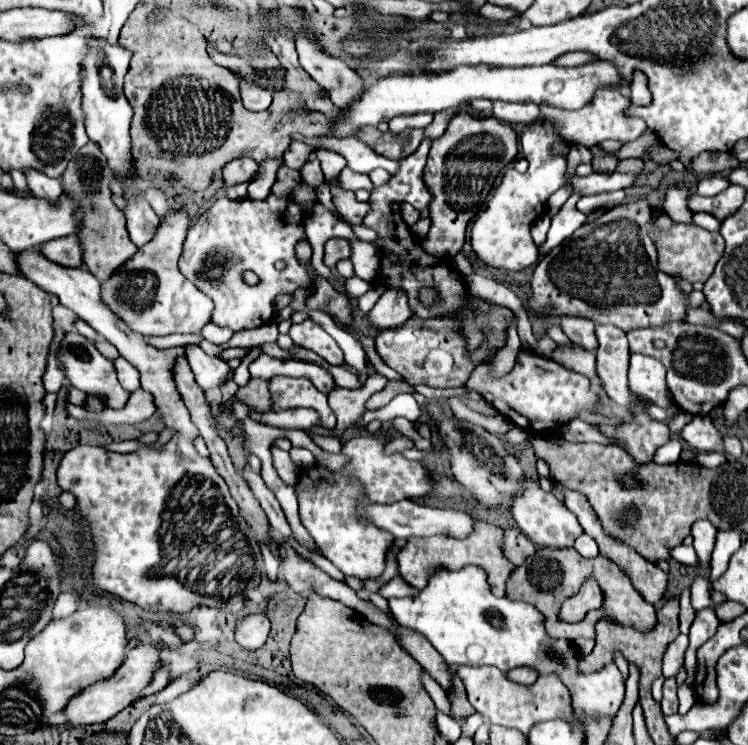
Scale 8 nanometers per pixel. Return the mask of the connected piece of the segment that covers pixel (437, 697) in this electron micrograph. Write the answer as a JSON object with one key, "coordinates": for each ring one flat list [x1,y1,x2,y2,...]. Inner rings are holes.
{"coordinates":[[425,669,421,671,421,681,425,686,429,696,433,700,435,707,442,712,443,714,451,717,454,719,460,726,463,725,465,719,464,718,457,718,451,711,450,702,448,700,446,692,433,680]]}

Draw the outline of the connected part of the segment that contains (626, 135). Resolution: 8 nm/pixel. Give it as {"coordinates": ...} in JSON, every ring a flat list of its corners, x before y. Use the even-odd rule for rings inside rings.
{"coordinates":[[607,86,607,88,597,90,593,100,589,104,585,104,581,110,563,110,563,108,553,108,549,104,543,104,543,106,539,106,539,110,541,110,539,116,545,122,553,124,555,134,569,144,581,144,587,148,595,146,603,140,619,140,625,144,625,142,637,140,647,130,643,120,631,120,631,118,623,116,623,108,627,108,627,104,629,104,629,100,619,90,615,90,613,86]]}

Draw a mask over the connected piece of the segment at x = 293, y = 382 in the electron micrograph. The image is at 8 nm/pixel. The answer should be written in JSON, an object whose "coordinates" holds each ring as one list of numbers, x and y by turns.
{"coordinates":[[271,378,271,392,275,392,275,410,287,408,315,408,321,414,323,428,335,428,335,414,321,394,307,378]]}

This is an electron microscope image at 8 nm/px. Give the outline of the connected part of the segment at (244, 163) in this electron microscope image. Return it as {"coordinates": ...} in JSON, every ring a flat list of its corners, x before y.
{"coordinates":[[239,158,239,160,231,160,231,164,227,164,223,168,223,178,225,178,225,188,227,186,235,186,241,182,251,182,253,174,257,172,257,162,251,158]]}

